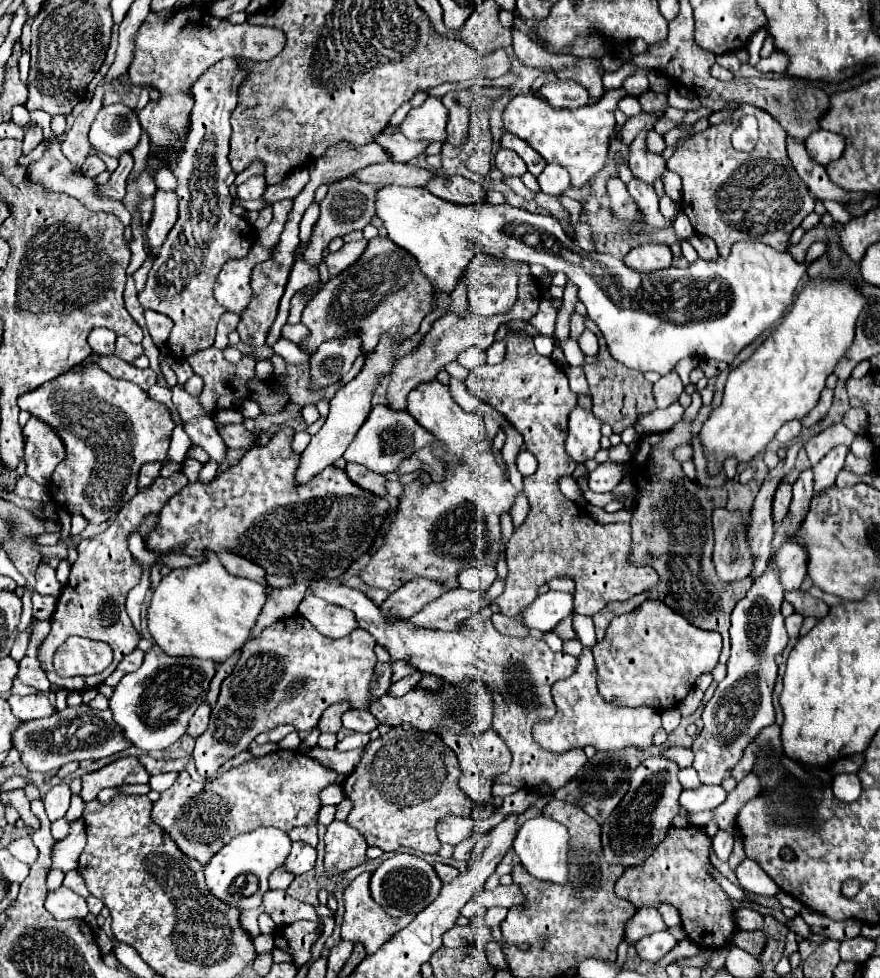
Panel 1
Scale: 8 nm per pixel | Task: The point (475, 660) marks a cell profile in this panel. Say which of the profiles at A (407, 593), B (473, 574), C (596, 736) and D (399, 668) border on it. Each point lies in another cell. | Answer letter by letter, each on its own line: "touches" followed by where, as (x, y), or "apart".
A: touches (390, 617)
B: apart
C: touches (552, 716)
D: touches (407, 662)

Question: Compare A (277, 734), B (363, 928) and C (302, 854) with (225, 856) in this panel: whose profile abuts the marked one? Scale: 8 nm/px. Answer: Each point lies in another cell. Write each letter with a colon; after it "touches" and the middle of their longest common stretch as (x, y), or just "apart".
A: apart
B: apart
C: touches (288, 854)

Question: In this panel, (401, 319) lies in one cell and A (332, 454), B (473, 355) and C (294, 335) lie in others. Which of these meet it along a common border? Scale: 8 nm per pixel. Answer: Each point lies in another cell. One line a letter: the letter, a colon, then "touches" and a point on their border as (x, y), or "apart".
A: touches (381, 340)
B: apart
C: touches (306, 329)

